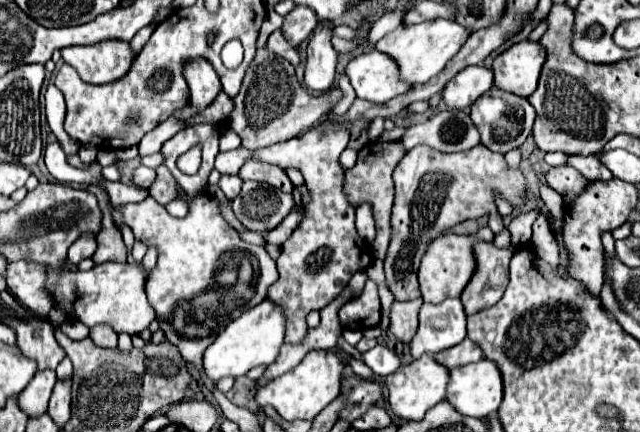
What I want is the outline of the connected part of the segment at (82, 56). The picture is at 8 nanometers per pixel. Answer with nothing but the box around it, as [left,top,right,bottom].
[61,40,135,86]

